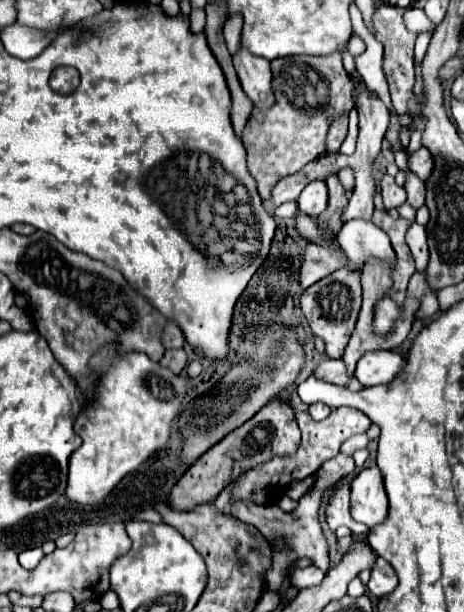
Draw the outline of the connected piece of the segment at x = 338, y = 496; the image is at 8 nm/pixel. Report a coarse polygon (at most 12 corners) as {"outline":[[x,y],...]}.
{"outline":[[341,485],[329,501],[327,525],[345,525],[355,535],[367,533],[349,515],[349,485]]}

